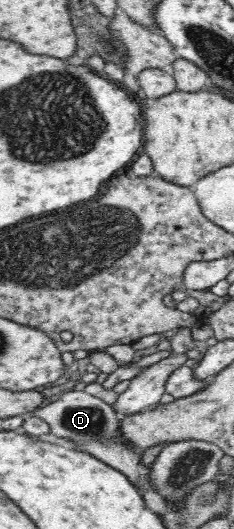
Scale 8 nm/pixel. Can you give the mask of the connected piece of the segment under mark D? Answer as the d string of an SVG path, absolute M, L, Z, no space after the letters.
M83 392L64 393L58 400L38 408L29 415L46 421L50 426L50 432L56 437L72 441L74 449L92 454L106 465L121 471L136 486L140 495L143 495L148 488L155 491L151 485L151 468L141 463L143 450L134 447L125 439L121 433L121 416L98 397Z

